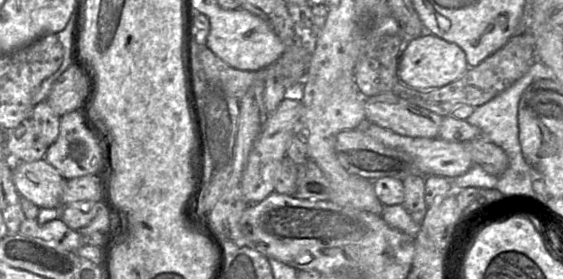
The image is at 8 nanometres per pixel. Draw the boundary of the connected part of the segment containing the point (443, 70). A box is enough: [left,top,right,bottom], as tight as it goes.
[398,31,468,89]

